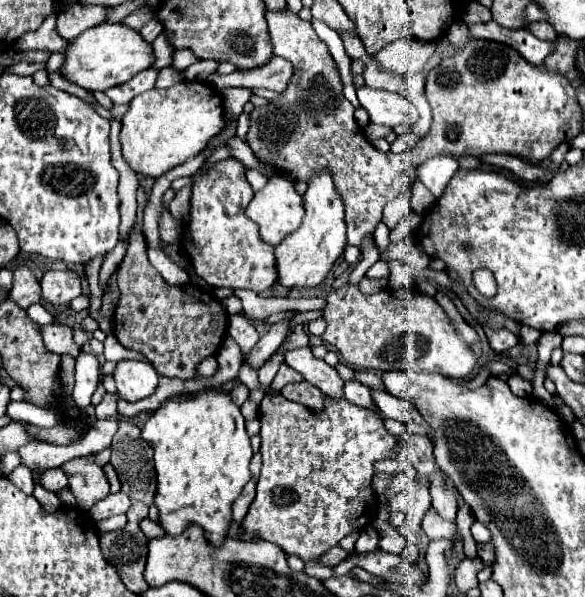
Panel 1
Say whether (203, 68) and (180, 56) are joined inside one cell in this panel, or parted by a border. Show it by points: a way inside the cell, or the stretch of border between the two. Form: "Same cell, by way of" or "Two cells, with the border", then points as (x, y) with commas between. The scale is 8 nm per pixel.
Two cells, with the border (182, 70), (186, 69), (187, 67), (190, 67), (191, 65), (194, 65), (194, 63), (199, 61), (199, 59)

